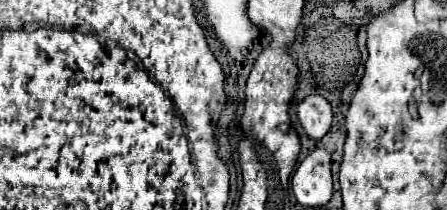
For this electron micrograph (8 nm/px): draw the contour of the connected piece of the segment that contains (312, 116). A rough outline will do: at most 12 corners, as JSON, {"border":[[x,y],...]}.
{"border":[[306,96],[296,114],[310,140],[322,140],[332,110],[322,96]]}

